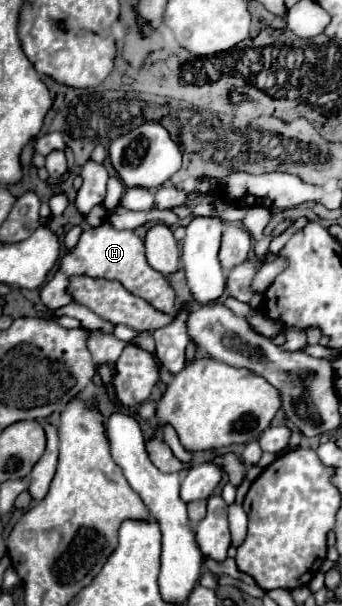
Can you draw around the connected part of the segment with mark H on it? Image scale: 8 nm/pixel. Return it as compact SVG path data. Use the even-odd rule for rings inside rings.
M107 221L95 229L83 231L77 247L71 253L63 255L59 269L55 271L52 280L41 288L40 299L47 309L61 309L71 303L67 287L69 287L69 278L75 275L119 281L129 293L149 301L157 311L167 315L175 313L175 291L169 279L147 263L141 239L133 231L117 231Z

